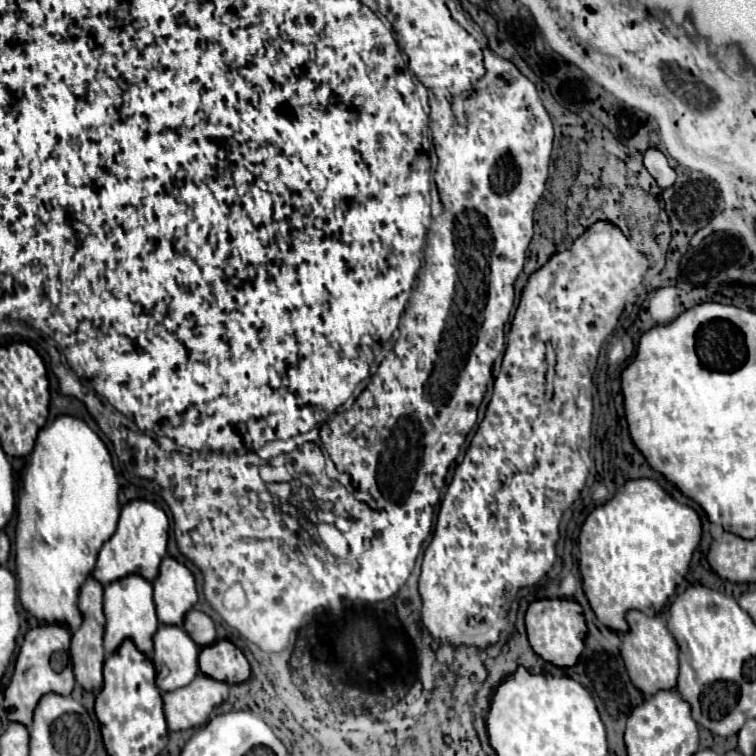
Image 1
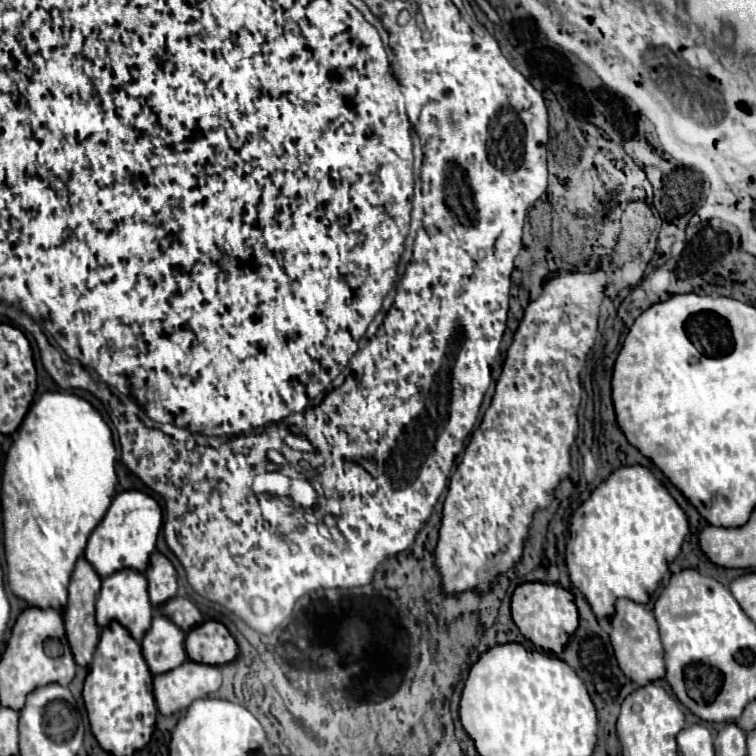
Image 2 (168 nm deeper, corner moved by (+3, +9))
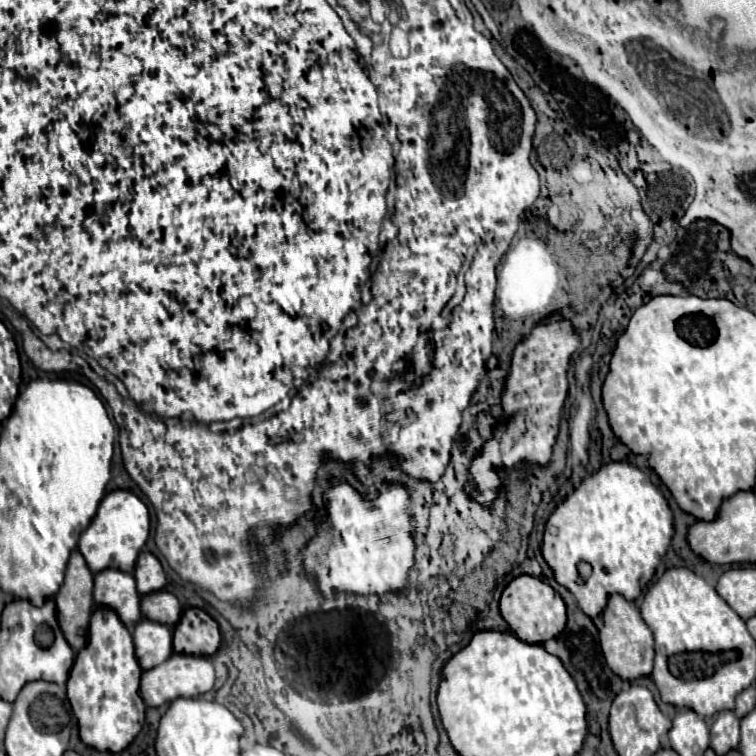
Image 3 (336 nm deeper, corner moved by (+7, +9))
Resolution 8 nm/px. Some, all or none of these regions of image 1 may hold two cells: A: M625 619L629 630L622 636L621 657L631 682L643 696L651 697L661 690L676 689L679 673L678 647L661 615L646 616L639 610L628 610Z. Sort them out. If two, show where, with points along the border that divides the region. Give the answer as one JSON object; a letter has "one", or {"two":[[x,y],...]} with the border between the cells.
{"A":"one"}

